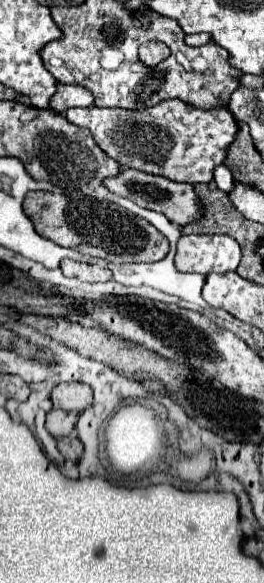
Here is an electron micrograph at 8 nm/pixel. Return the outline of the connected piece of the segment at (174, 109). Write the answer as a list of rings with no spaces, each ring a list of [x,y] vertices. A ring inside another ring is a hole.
[[[165,99],[159,105],[151,109],[141,111],[129,111],[129,109],[99,109],[99,107],[87,107],[87,109],[69,109],[65,117],[81,127],[87,127],[95,139],[95,143],[111,157],[121,163],[121,167],[139,169],[151,175],[163,175],[171,181],[179,183],[209,183],[213,179],[213,167],[221,165],[225,159],[225,151],[235,139],[237,133],[237,121],[225,107],[217,109],[193,109],[185,105],[179,99]]]

